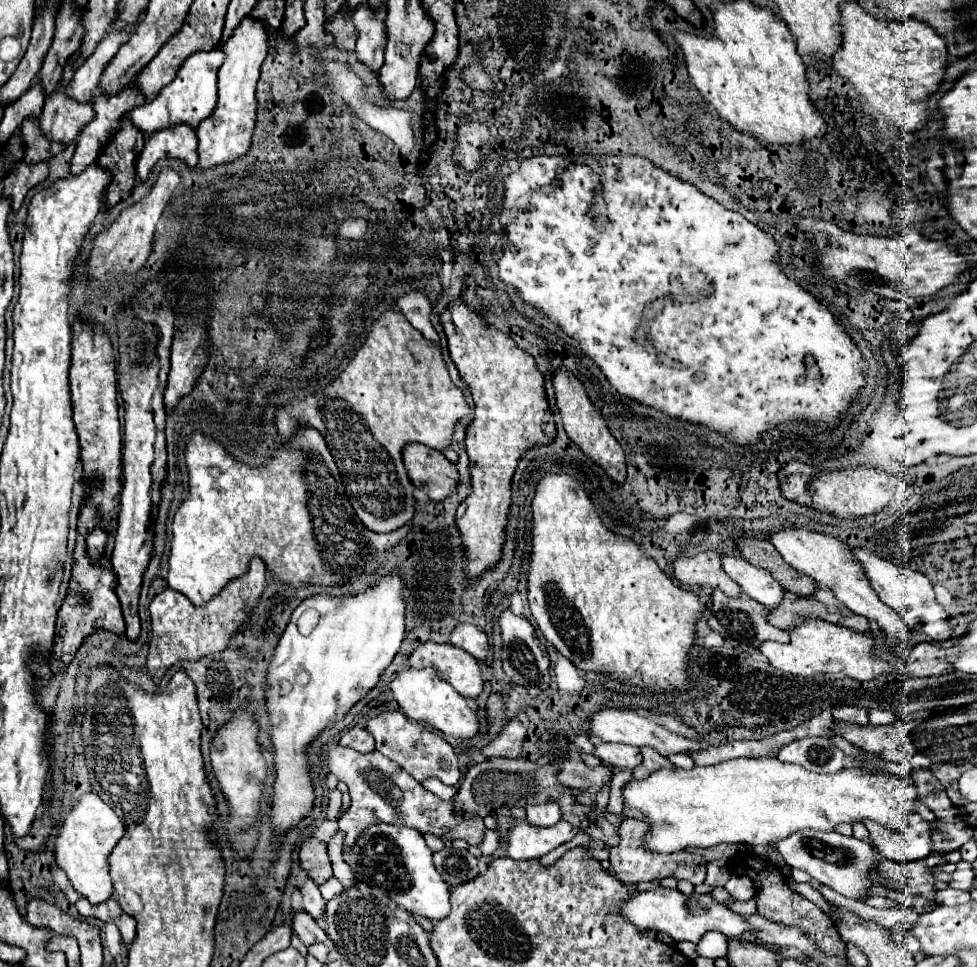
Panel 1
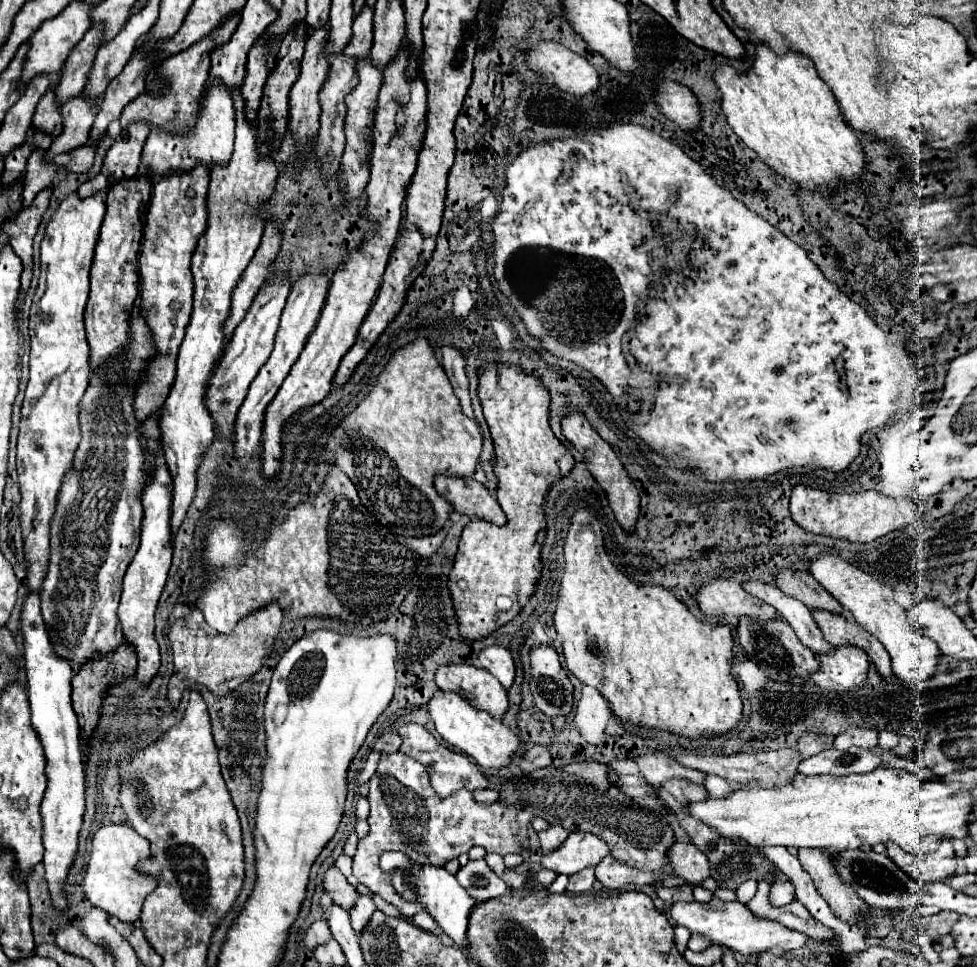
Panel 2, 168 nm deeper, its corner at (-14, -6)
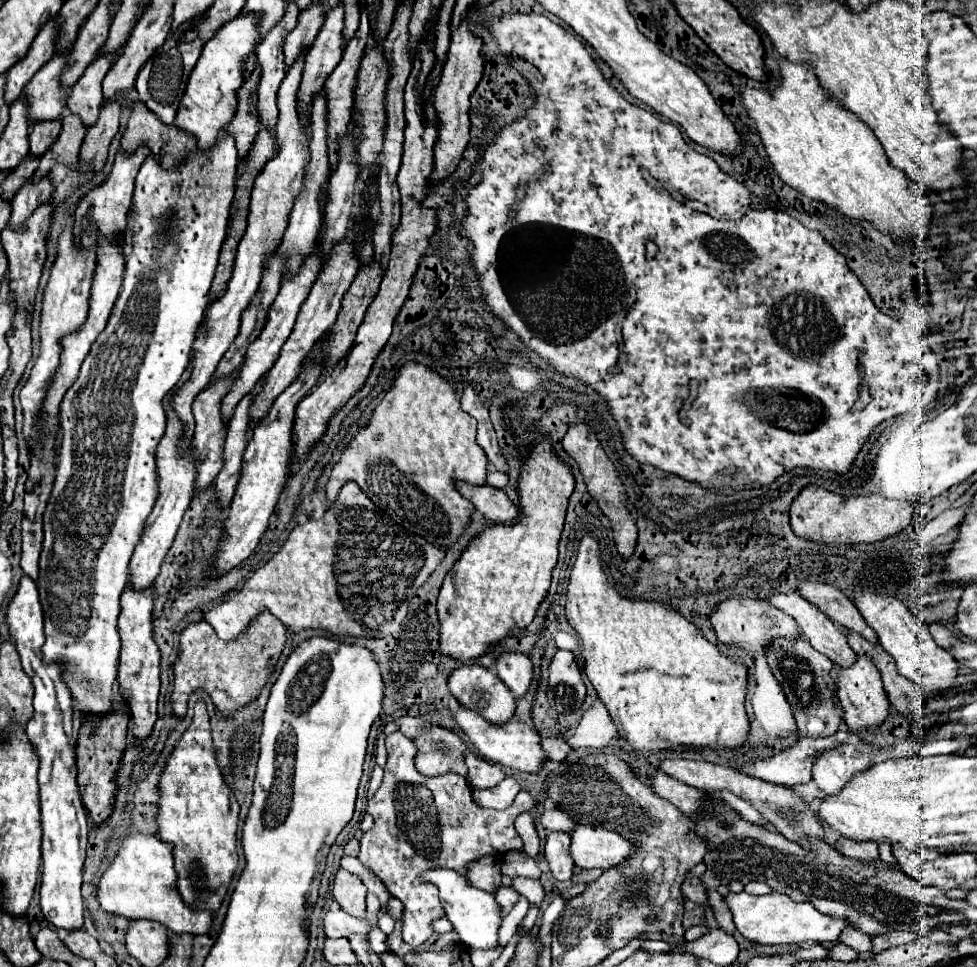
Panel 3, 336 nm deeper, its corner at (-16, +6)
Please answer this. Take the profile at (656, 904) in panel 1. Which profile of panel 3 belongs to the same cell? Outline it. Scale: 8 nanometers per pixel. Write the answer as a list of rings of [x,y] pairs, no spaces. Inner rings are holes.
[[[746,892],[726,894],[724,902],[728,904],[738,932],[754,944],[802,944],[802,942],[820,942],[832,944],[838,940],[840,932],[848,924],[844,918],[832,918],[818,912],[810,902],[792,902],[786,894],[770,892],[764,896],[750,896]]]

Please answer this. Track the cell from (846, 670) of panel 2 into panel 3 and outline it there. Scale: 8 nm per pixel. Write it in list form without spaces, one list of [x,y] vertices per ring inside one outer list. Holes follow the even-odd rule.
[[[862,654],[862,656],[856,656],[856,662],[852,666],[838,668],[836,672],[836,694],[838,694],[840,706],[844,708],[844,720],[848,724],[848,730],[852,732],[858,732],[860,728],[878,726],[888,716],[890,702],[884,692],[880,672],[872,662],[874,660],[868,654]]]

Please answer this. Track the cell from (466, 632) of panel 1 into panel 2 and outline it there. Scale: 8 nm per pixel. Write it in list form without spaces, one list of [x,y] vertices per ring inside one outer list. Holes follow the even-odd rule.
[[[490,646],[490,648],[482,650],[478,656],[478,664],[482,668],[486,668],[490,674],[494,674],[506,690],[510,690],[514,676],[516,676],[516,666],[514,666],[512,654],[506,648]]]

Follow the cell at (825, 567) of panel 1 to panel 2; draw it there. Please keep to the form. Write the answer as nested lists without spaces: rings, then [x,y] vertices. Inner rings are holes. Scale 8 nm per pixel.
[[[830,554],[818,556],[810,564],[810,574],[844,606],[844,610],[848,610],[854,616],[854,620],[866,632],[870,632],[874,638],[878,638],[884,644],[892,660],[892,670],[900,680],[922,684],[936,676],[936,666],[942,652],[930,638],[918,634],[912,628],[906,610],[896,604],[892,588],[888,588],[886,584],[880,584],[868,572]]]

